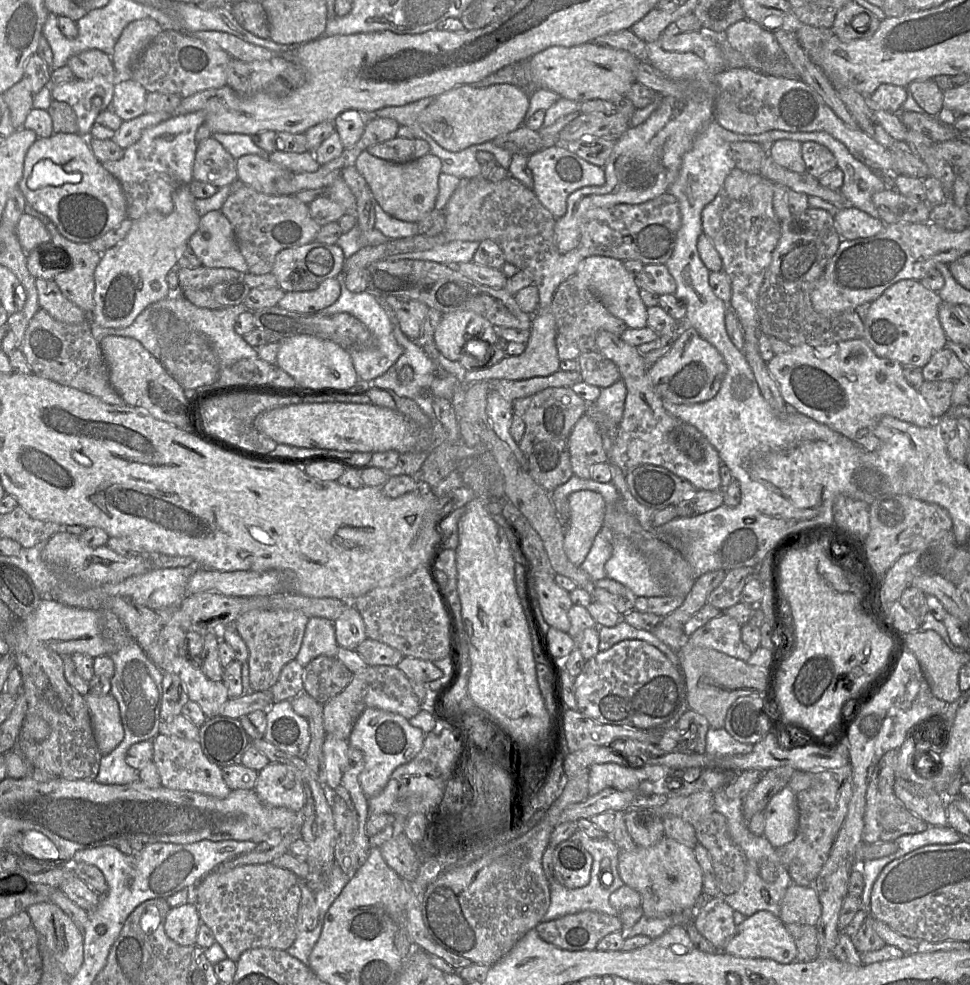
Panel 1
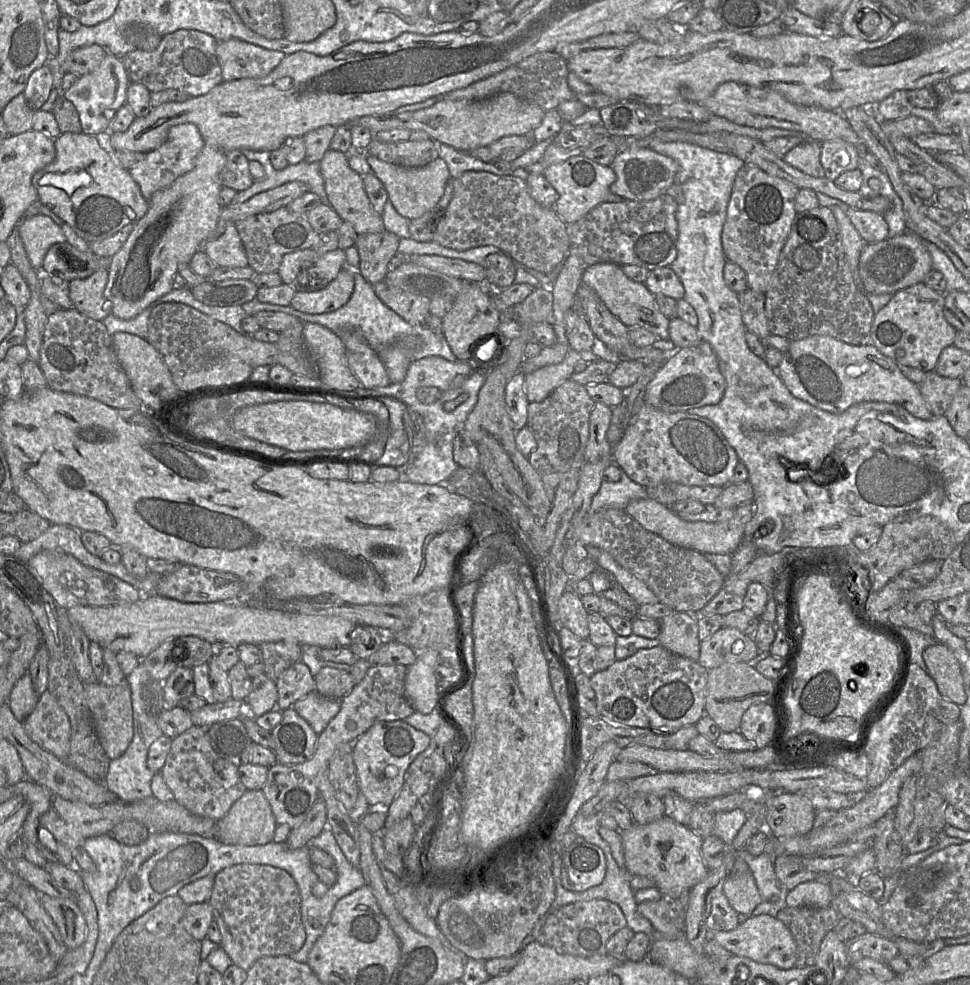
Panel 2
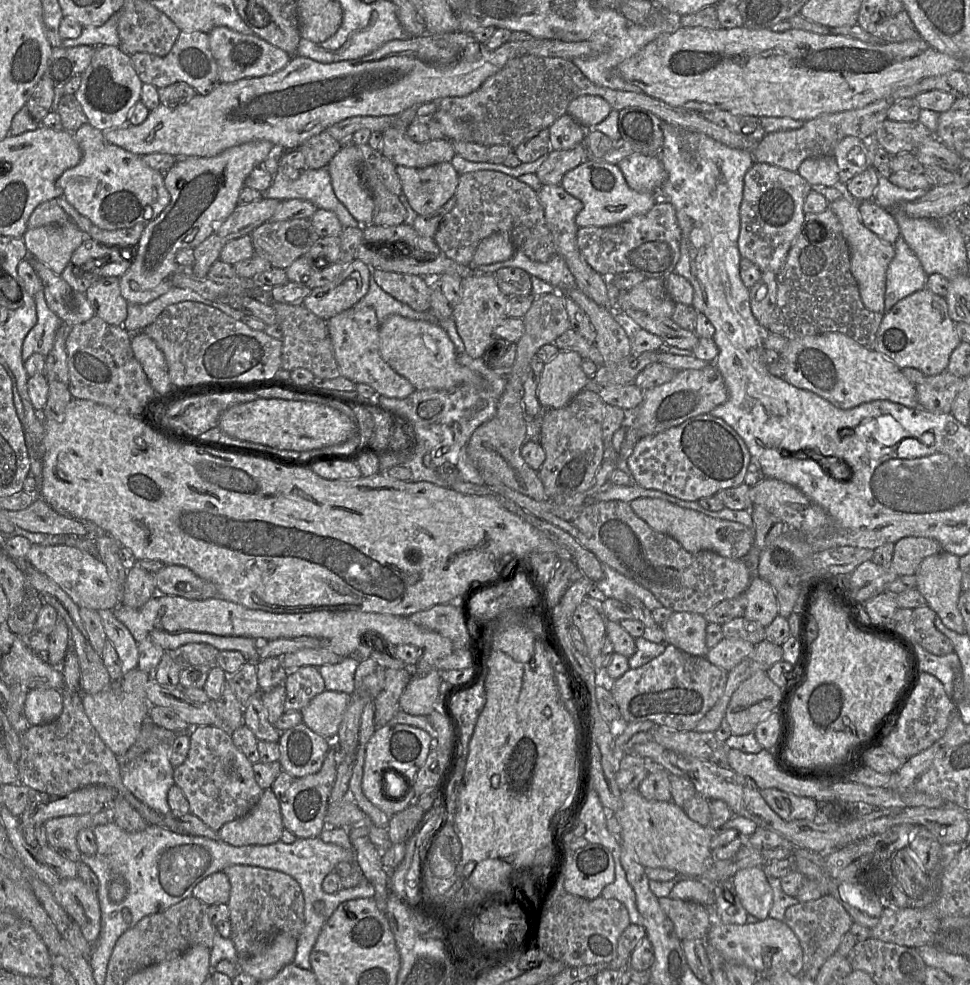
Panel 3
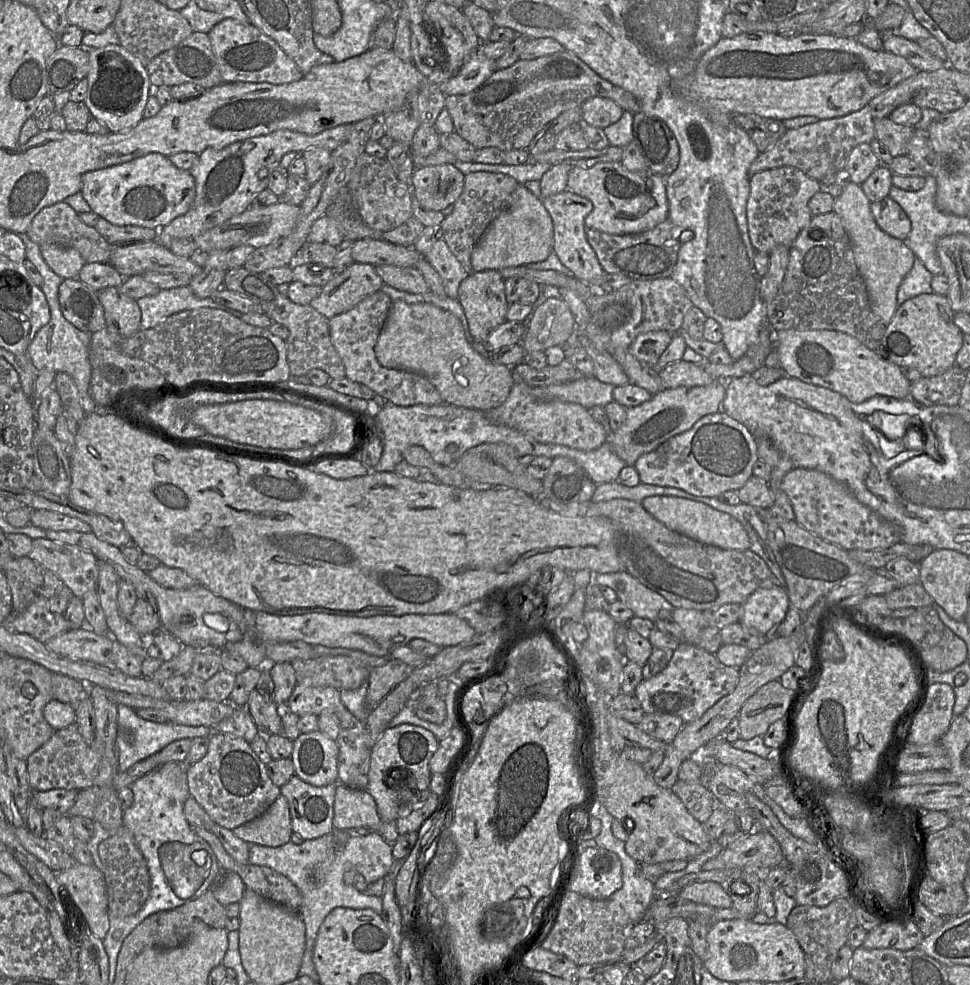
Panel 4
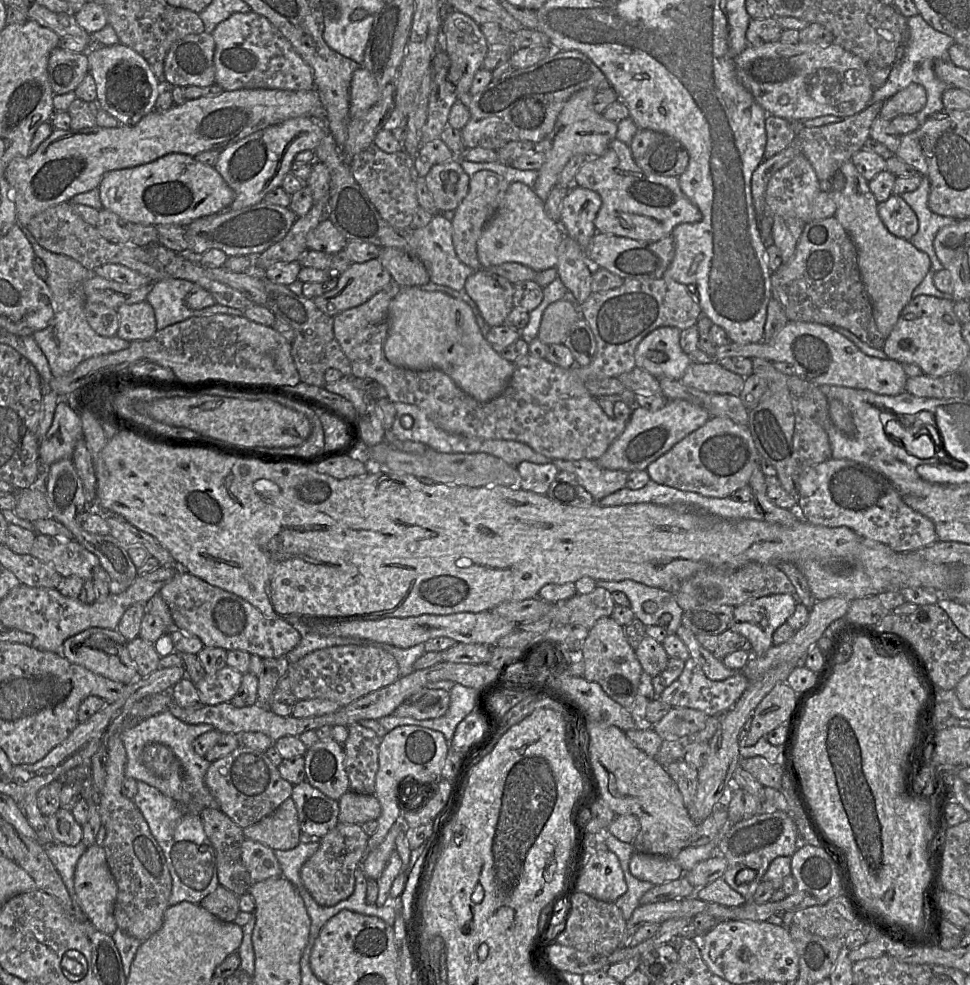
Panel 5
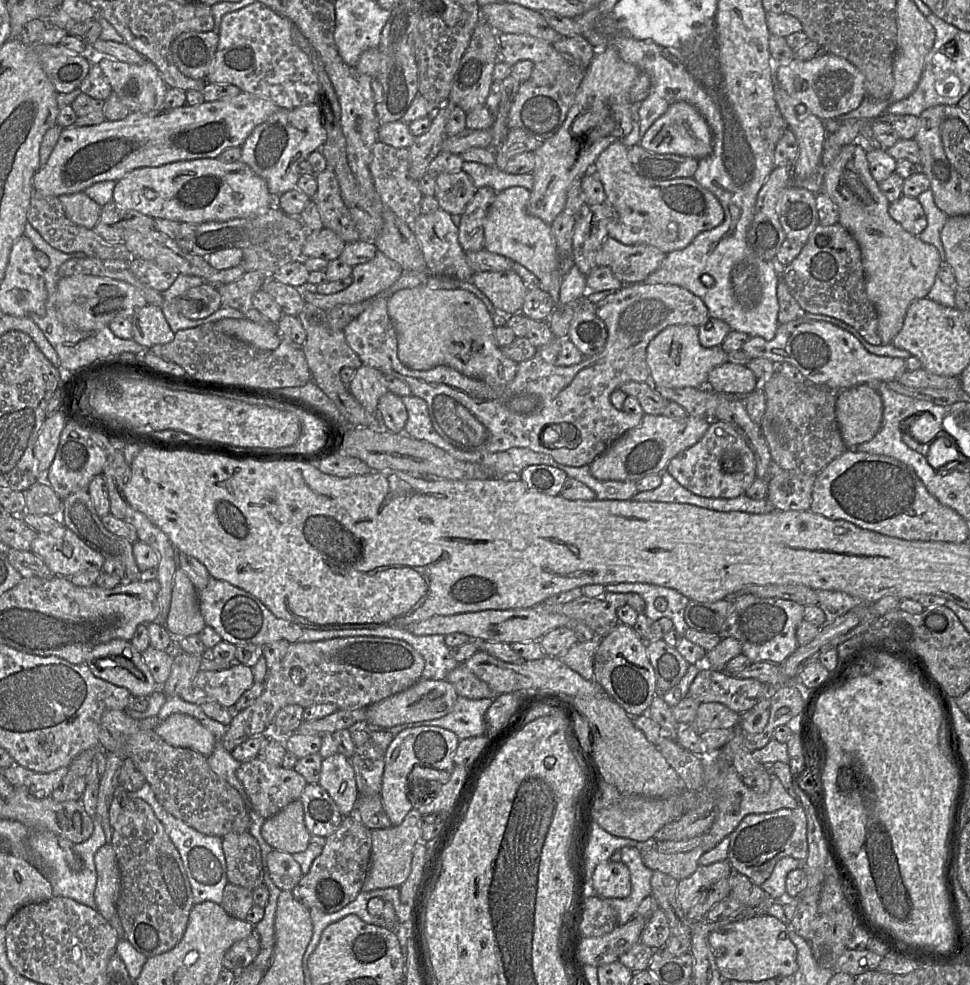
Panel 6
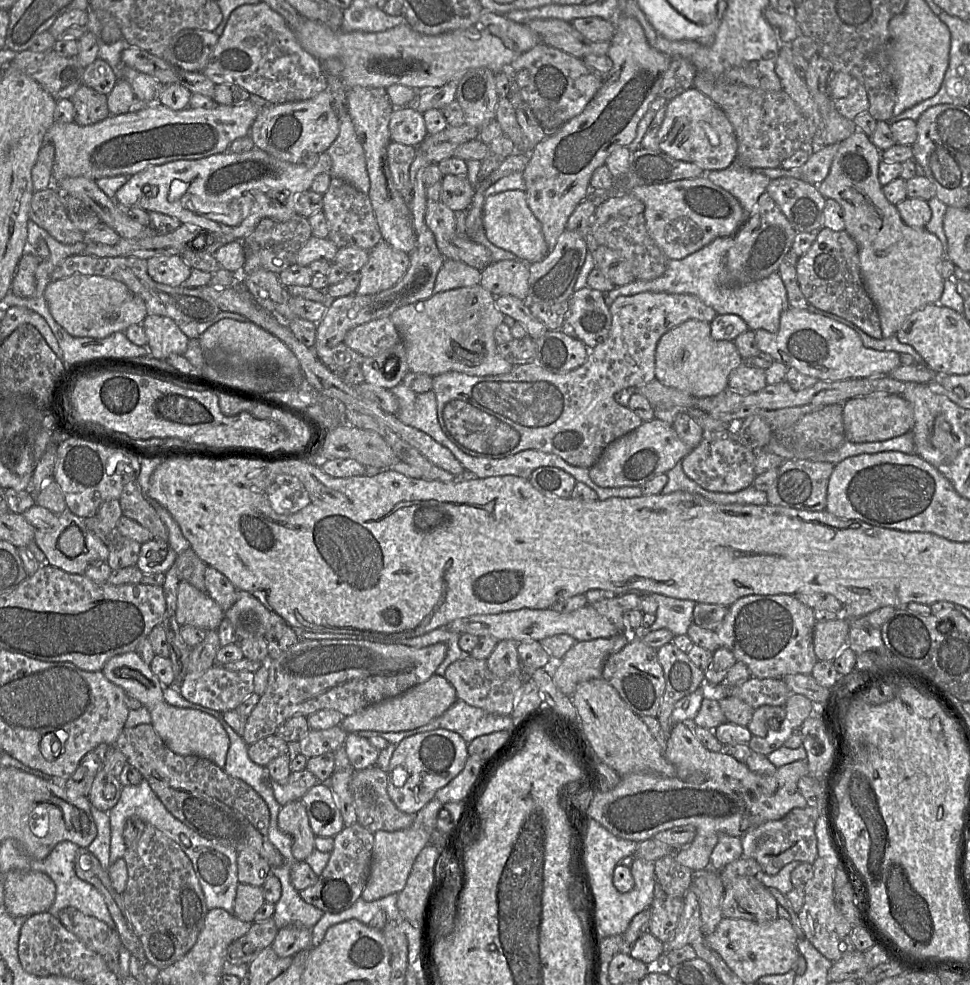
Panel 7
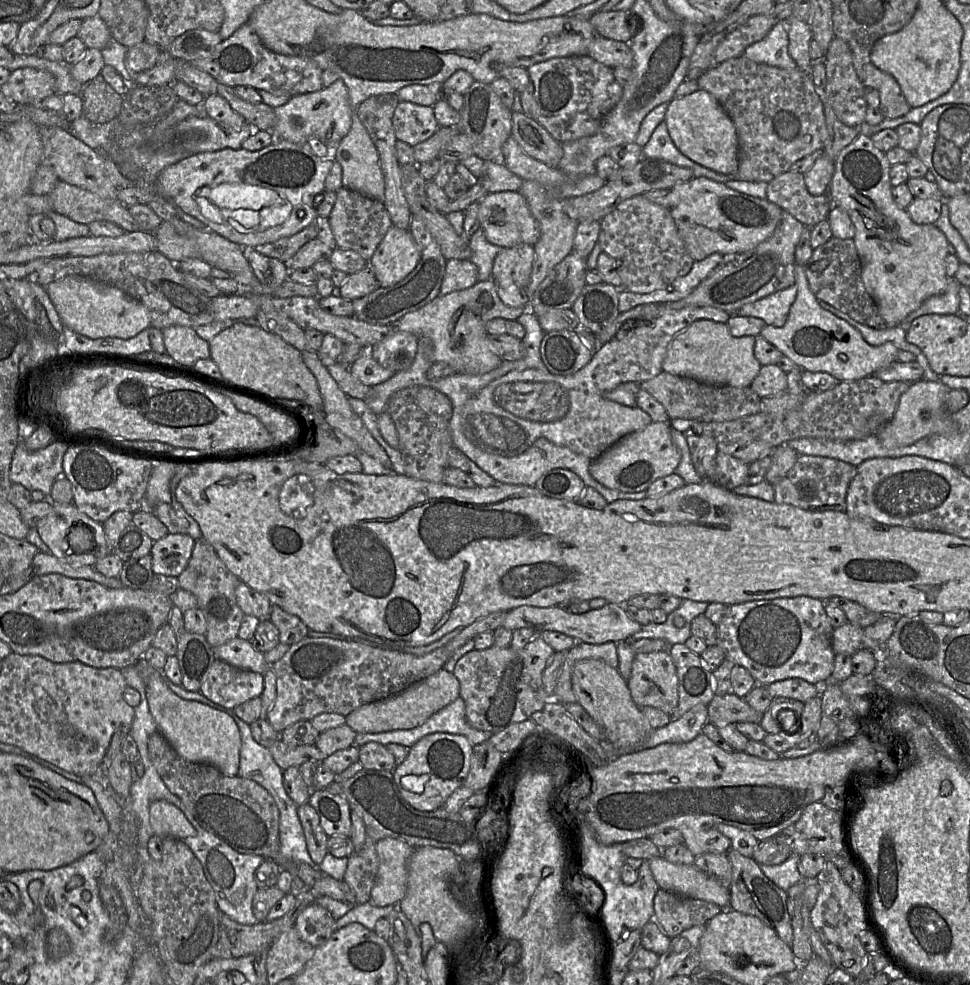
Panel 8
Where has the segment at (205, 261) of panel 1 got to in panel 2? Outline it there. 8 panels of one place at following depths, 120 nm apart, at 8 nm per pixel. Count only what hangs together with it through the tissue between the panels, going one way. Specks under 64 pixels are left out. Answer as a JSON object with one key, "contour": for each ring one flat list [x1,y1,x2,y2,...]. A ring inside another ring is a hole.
{"contour":[[228,224,217,238,207,240,202,250,221,267,249,266,248,258,235,224]]}

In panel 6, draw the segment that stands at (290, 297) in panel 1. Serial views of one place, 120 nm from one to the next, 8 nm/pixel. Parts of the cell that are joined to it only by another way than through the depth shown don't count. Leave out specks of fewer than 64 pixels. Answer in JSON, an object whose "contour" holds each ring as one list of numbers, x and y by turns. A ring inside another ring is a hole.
{"contour":[[377,251,373,259,352,269,352,283,342,291,323,295,312,288,300,289,306,303,327,311,339,304,354,304,373,299,401,276,400,264]]}

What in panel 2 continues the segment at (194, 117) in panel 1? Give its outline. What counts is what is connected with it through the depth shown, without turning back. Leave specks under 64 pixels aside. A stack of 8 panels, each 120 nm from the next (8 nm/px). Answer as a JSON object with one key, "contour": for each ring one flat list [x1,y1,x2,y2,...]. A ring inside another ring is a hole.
{"contour":[[184,123,173,126,161,146,147,152,141,161,129,169,129,173,139,185,144,198,149,200,157,190,168,187,178,177,191,171,196,165,204,144,205,141,195,124]]}

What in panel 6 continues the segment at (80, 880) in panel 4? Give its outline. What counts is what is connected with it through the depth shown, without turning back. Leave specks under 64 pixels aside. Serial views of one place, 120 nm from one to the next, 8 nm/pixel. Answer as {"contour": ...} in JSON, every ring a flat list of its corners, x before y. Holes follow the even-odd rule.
{"contour":[[110,844,100,847,94,856,97,884,94,892,96,910,110,922,117,913,121,891,121,874,115,850]]}

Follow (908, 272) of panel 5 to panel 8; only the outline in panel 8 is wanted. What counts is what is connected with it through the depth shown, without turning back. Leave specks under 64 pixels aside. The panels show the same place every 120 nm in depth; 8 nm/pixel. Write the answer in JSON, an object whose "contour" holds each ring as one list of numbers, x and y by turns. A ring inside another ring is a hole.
{"contour":[[859,134,856,139,846,146,835,160,835,171,829,185,828,195,834,205,839,206,850,216,855,226,854,243,861,261,861,277,868,294,873,298,878,307,879,314,884,319,887,327,901,326,905,318,913,311,917,310,928,298,939,295,946,290,949,277,946,274,945,260,949,254,949,241,945,234,935,224,916,224,912,221,906,209,897,205,892,195,892,185,890,181,890,163,886,155,871,140,871,137]]}

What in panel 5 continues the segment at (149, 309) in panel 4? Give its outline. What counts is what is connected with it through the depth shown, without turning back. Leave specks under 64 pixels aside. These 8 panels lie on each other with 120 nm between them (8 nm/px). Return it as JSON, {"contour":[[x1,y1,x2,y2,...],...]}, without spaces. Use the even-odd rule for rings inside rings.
{"contour":[[167,278,151,285,145,301,153,308,157,331,190,317,214,314,239,316,239,309,218,303,200,310,190,309,185,303,185,297,193,287,194,283,176,278]]}

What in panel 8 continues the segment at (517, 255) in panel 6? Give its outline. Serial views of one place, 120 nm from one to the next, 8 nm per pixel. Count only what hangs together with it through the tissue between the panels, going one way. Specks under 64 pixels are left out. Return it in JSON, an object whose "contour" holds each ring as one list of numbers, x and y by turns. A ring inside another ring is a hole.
{"contour":[[519,191,487,193,480,203,479,220,487,240,504,248,521,244,534,246,540,238,538,222]]}

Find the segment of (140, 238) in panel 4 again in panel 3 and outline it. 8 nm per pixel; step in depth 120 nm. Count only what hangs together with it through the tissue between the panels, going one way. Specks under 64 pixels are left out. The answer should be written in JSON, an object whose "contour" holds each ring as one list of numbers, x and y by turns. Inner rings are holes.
{"contour":[[62,196,56,200,77,227,86,234,86,239,92,239,108,247,123,249,135,248,139,242,145,227,144,224,138,223,130,228,117,230,101,229,93,224,87,217,82,216,79,212,75,212,69,207]]}

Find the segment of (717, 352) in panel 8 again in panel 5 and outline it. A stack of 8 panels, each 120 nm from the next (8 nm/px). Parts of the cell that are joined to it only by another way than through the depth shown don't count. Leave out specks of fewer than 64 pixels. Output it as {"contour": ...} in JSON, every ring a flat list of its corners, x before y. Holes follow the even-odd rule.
{"contour":[[659,327,646,335,635,350,635,365,656,378,681,380,694,361,680,346,680,329]]}

